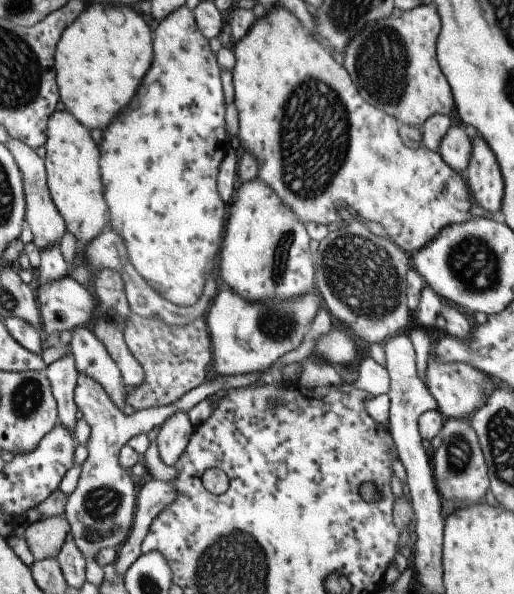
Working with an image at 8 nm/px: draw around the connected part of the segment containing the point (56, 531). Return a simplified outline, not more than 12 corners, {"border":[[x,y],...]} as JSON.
{"border":[[63,513],[29,523],[33,558],[56,558],[70,526]]}

